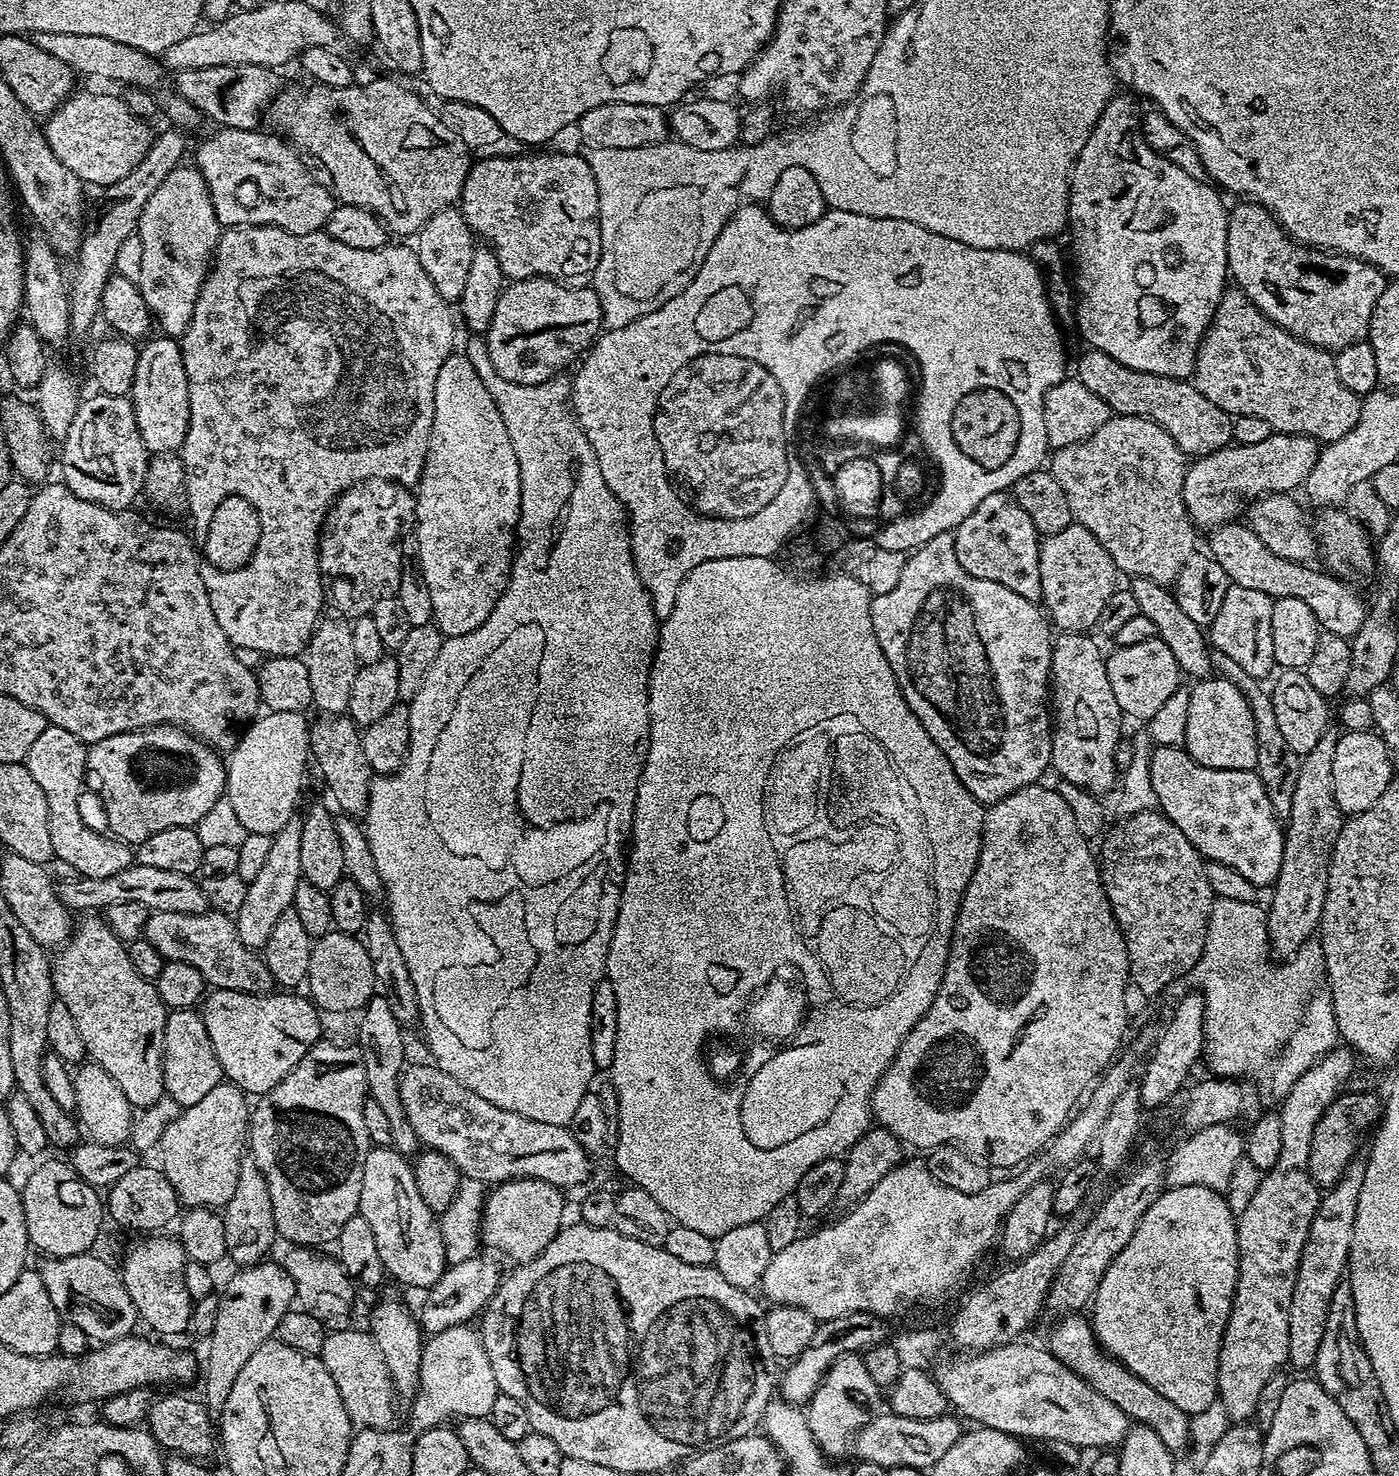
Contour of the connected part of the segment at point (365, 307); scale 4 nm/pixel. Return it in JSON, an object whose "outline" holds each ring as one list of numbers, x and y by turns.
{"outline":[[242,224,242,225,240,225,240,227,238,227,238,228,229,228,229,227,225,227,225,228,224,228,224,229,223,229,223,231,221,231,221,234,220,234,220,240,219,240,219,241,218,241,218,242,217,242,217,243,216,243,216,254,215,254,215,257,214,257,214,259,213,259,213,261,212,261,212,263,211,263,211,265,210,265,210,267,209,267,209,269,208,269,208,275,207,275,207,276,205,276,205,278,204,278,204,285,203,285,203,286,202,286,202,290,201,290,201,291,200,291,200,293,199,293,199,294,198,294,198,302,199,302,199,304,200,304,200,316,192,316,192,317,191,317,191,318,190,318,190,322,189,322,189,323,188,323,188,329,186,329,186,331,185,331,185,332,184,332,184,334,183,334,183,336,181,336,181,337,179,337,179,341,180,341,180,349,181,349,181,350,182,350,182,362,183,362,183,363,184,363,184,365,185,365,185,366,186,366,186,382,187,382,187,383,188,383,188,389,189,389,189,390,190,390,190,426,189,426,189,427,188,427,188,433,187,433,187,434,186,434,186,438,185,438,185,439,184,439,184,447,183,447,183,448,181,448,181,449,180,449,180,451,179,451,179,453,178,453,178,456,179,456,179,458,180,458,180,460,182,460,182,461,183,461,183,466,184,466,184,491,185,491,185,493,186,493,186,512,187,512,187,514,188,514,188,513,189,513,189,514,190,514,190,515,192,515,192,516,193,516,193,518,194,518,194,519,196,519,196,521,195,521,195,522,194,522,194,528,195,528,195,531,196,531,196,533,195,533,195,536,194,536,194,540,195,540,195,543,196,543,196,544,197,544,197,545,200,545,200,546,208,546,208,545,211,545,211,544,212,544,212,543,213,543,213,541,212,541,212,539,211,539,211,538,210,538,210,537,208,537,208,536,203,536,203,534,201,534,201,531,202,531,202,529,203,529,203,528,210,528,210,517,212,517,212,515,213,515,213,514,214,514,214,510,215,510,215,509,216,509,216,507,217,507,217,506,218,506,218,502,222,502,222,498,235,498,235,497,236,497,236,496,248,496,248,502,250,502,250,503,251,503,251,504,256,504,256,508,257,508,257,510,259,510,259,511,260,511,260,516,263,516,263,517,264,517,264,516,284,516,284,528,288,528,288,516,291,516,291,517,292,517,292,518,294,518,294,520,295,520,295,521,299,521,299,522,301,522,301,528,300,528,300,532,298,532,298,533,297,533,297,534,295,534,295,535,293,535,293,536,256,536,256,537,254,537,254,538,253,538,253,539,252,539,252,541,251,541,251,543,252,543,252,545,251,545,251,548,252,548,252,553,250,553,250,554,249,554,249,556,248,556,248,557,246,557,246,558,245,558,245,560,244,560,244,564,240,564,240,565,238,565,238,566,237,566,237,568,223,568,223,566,222,566,222,565,220,565,220,564,211,564,211,562,210,562,210,561,208,561,208,560,207,560,207,558,204,558,204,559,201,559,201,561,200,561,200,577,201,577,201,578,202,578,202,582,203,582,203,583,204,583,204,585,205,585,205,586,206,586,206,590,207,590,207,591,208,591,208,597,209,597,209,598,210,598,210,606,211,606,211,607,212,607,212,609,213,609,213,610,214,610,214,618,218,618,218,626,221,626,221,625,222,625,222,624,288,624,288,608,292,608,292,604,288,604,288,596,325,596,325,589,324,589,324,582,323,582,323,581,322,581,322,579,321,579,321,574,320,574,320,568,319,568,319,556,320,556,320,554,319,554,319,546,320,546,320,531,321,531,321,528,322,528,322,527,323,527,323,525,324,525,324,519,325,519,325,516,326,516,326,515,327,515,327,513,328,513,328,510,329,510,329,508,330,508,330,507,332,507,332,505,333,505,333,504,334,504,334,503,335,503,335,501,336,501,336,500,337,500,337,497,338,497,338,496,340,496,340,494,341,494,341,493,344,493,344,492,345,492,345,491,347,491,347,489,348,489,348,488,352,488,352,487,354,487,354,486,356,486,356,485,358,485,358,484,362,484,362,483,363,483,363,482,365,482,365,481,368,481,368,480,392,480,392,481,393,481,393,482,394,482,394,483,396,483,396,484,403,484,403,485,405,485,405,486,416,486,416,485,419,485,419,483,420,483,420,477,421,477,421,476,423,476,423,475,424,475,424,460,425,460,425,458,427,458,427,456,428,456,428,439,429,439,429,438,430,438,430,430,431,430,431,429,432,429,432,427,433,427,433,426,434,426,434,382,438,382,438,370,442,370,442,362,446,362,446,358,447,358,447,357,448,357,448,356,451,356,451,355,453,355,453,352,454,352,454,349,455,349,455,348,452,348,452,347,454,347,454,346,455,346,455,344,456,344,456,324,457,324,457,328,458,328,458,320,457,320,457,317,456,317,456,316,455,316,455,315,454,315,454,308,453,308,453,305,452,305,452,304,451,304,451,303,449,303,449,301,447,301,447,300,444,300,444,299,443,299,443,298,442,298,442,294,438,294,438,290,434,290,434,282,430,282,430,274,426,274,426,270,422,270,422,262,418,262,418,254,417,254,417,253,416,253,416,249,415,249,415,247,412,247,412,246,409,246,409,245,408,245,408,248,407,248,407,246,406,246,406,245,404,245,404,244,407,244,407,243,404,243,404,242,396,242,396,243,400,243,400,244,395,244,395,242,389,242,389,243,387,243,387,244,385,244,385,245,384,245,384,247,382,247,382,248,375,248,375,249,374,249,374,250,358,250,358,249,357,249,357,248,355,248,355,247,354,247,354,246,346,246,346,242,342,242,342,241,341,241,341,240,336,240,336,239,335,239,335,238,333,238,333,237,332,237,332,236,330,236,330,235,328,235,328,233,327,233,327,231,324,231,324,230,321,230,321,231,319,231,319,232,308,232,308,233,307,233,307,234,305,234,305,236,299,236,299,235,298,235,298,234,294,234,294,233,293,233,293,232,287,232,287,231,286,231,286,230,282,230,282,229,281,229,281,228,269,228,269,227,268,227,268,225,266,225,266,224,263,224,263,225,262,225,262,226,254,226,254,225,253,225,253,224]]}

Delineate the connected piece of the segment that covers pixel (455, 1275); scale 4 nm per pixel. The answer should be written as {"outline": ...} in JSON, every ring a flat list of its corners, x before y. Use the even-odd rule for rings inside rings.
{"outline":[[477,1254,466,1258,466,1262,449,1264,442,1278,427,1289,424,1305,418,1308,418,1323,429,1337,437,1336,440,1332,450,1330,459,1324,475,1321,492,1301,492,1295,500,1287,502,1271,488,1256]]}

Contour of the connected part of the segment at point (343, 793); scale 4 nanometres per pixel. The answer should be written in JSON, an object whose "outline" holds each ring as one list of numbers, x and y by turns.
{"outline":[[337,715,333,718,322,718,322,721,313,723,310,729,310,751,314,762,317,762,318,768,340,810,345,815,360,816,363,815,368,806,369,786,374,778,374,773,369,763,366,762,366,754,363,753,361,746,361,731,356,727,347,715]]}

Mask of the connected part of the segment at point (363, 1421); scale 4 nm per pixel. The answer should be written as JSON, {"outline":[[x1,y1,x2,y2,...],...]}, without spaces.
{"outline":[[349,1326,340,1331,329,1331,322,1342,319,1354,320,1361,330,1370,330,1378,334,1378,334,1386,338,1386,338,1394,342,1394,342,1406,346,1406,346,1414,353,1425,363,1428,387,1429,393,1422,392,1415,398,1409,398,1401,392,1391,390,1370,386,1368,386,1358,382,1358,382,1350,378,1350,378,1342,374,1342,372,1333,367,1330,359,1332,356,1326]]}

